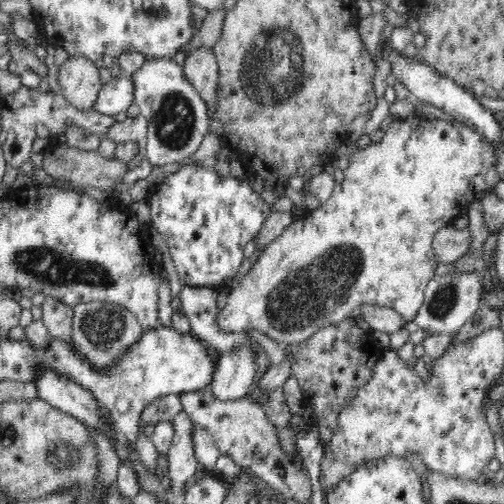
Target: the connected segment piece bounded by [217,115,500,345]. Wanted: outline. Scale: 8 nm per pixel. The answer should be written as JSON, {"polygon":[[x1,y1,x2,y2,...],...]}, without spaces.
{"polygon":[[416,115,408,119,396,119,389,124,379,142,371,142,367,148,349,154,349,166,343,170,342,182,336,183,332,196,314,210,307,210,298,216,282,234,266,246,258,260,251,266,248,273,238,283,227,297,224,308,218,310,218,327,224,333,245,333,247,330,258,331,281,345,302,343,310,339,318,330,353,317,366,304,371,306,394,307,408,323,418,314,425,299,426,285,435,275,432,266,436,264,433,250,433,238,442,227,451,224,455,217,465,216,466,210,476,199,483,197,483,192,495,185,497,175,495,170,495,152,500,143,490,143,482,135,460,123,444,124,444,120,420,120]]}

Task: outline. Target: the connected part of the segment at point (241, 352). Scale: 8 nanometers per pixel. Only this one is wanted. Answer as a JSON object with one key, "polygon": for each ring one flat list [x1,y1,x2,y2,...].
{"polygon":[[248,345,233,349,230,353,217,355,216,362,209,386,214,398,230,403,248,396,253,378,258,374,254,351]]}

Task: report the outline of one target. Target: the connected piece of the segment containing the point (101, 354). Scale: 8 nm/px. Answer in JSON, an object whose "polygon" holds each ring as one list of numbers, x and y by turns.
{"polygon":[[94,299,78,303,73,308,72,340,75,347,94,365,95,369,106,370,116,364,116,358,136,344,144,336,144,329,136,317,122,305,106,300]]}

